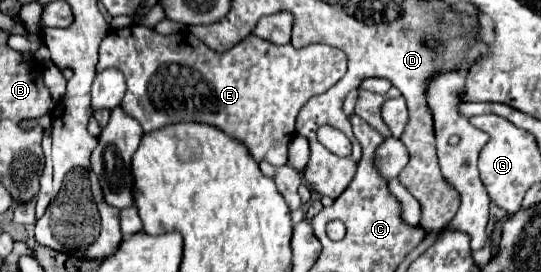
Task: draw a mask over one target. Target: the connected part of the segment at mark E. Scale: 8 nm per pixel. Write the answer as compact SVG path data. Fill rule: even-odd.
M135 24L121 30L111 30L109 36L105 36L105 40L101 42L97 72L103 72L107 68L117 68L123 72L127 80L123 110L141 124L145 134L155 132L167 124L203 122L245 144L255 162L267 160L273 166L283 166L287 162L287 146L295 134L293 128L297 112L311 96L325 92L347 72L347 58L339 48L325 44L313 44L295 50L289 44L273 46L257 36L247 36L231 50L219 54L207 48L189 32L157 36L157 32Z

